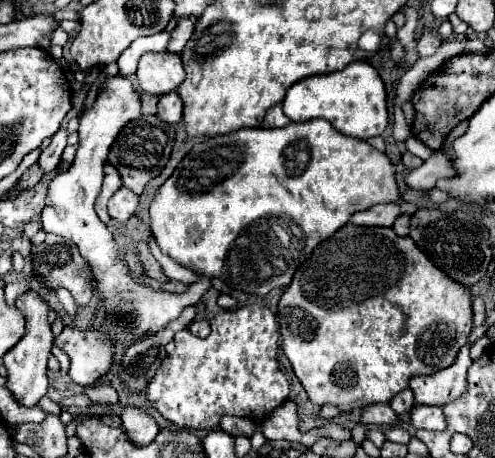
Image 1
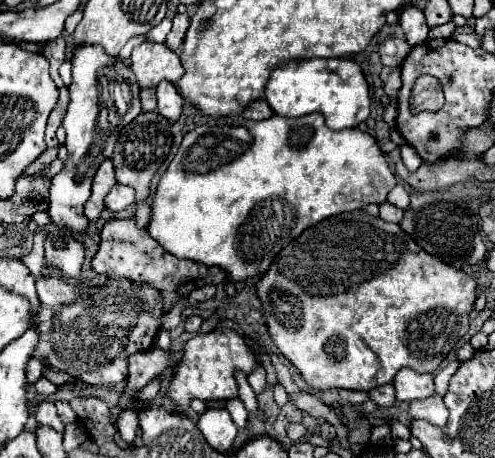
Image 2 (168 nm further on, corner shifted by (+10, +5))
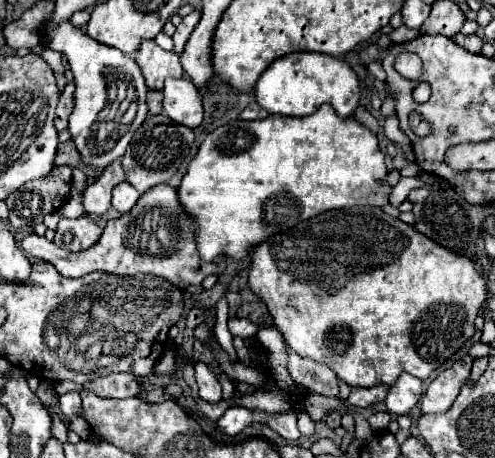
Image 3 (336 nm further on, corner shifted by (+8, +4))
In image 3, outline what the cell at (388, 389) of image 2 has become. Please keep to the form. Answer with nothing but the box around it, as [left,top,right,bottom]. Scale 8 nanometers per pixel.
[346,383,388,407]

